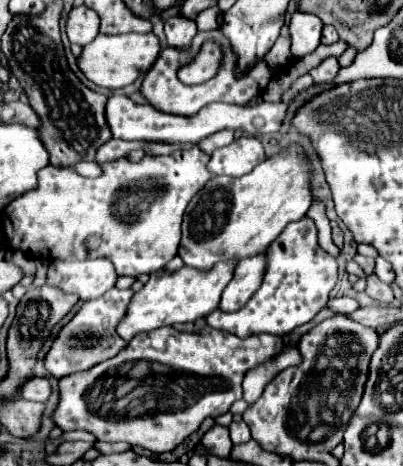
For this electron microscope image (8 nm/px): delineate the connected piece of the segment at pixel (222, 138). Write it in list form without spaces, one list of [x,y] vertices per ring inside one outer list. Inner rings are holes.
[[[224,129],[224,131],[218,131],[218,133],[208,135],[206,139],[202,139],[202,141],[200,141],[200,145],[202,145],[202,149],[206,149],[206,153],[212,153],[214,149],[218,149],[218,147],[224,147],[224,145],[232,143],[232,137],[234,137],[234,131]]]

